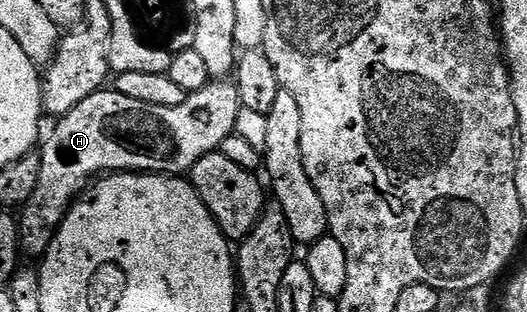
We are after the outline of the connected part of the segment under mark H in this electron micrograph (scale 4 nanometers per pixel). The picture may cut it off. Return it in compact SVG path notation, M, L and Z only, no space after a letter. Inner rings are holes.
M232 82L210 83L202 90L185 95L178 106L150 106L150 102L138 102L135 98L126 98L126 94L118 94L114 90L101 90L90 94L90 98L78 102L78 106L70 110L70 114L59 117L53 123L56 125L53 126L52 133L49 136L47 133L39 145L38 155L42 170L38 174L38 187L34 189L30 202L26 202L18 212L21 253L25 257L43 258L56 237L56 231L60 229L60 223L64 221L80 193L97 178L118 172L139 172L177 178L191 173L198 158L206 158L206 154L220 149L224 139L235 133L240 110L238 90Z

